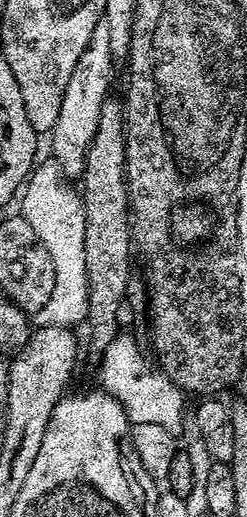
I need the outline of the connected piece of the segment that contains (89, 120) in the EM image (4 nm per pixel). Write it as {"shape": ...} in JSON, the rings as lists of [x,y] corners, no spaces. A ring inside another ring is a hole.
{"shape":[[[101,20],[90,36],[86,52],[82,52],[78,64],[74,64],[74,72],[70,72],[70,84],[66,84],[66,96],[62,96],[62,112],[58,114],[58,124],[54,124],[50,135],[51,157],[64,169],[69,179],[79,179],[84,173],[88,149],[98,132],[104,100],[111,91],[108,89],[112,86],[112,65],[110,28],[107,21]]]}

